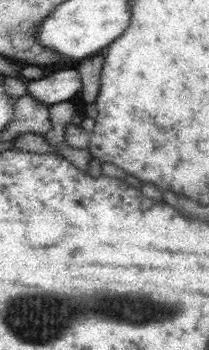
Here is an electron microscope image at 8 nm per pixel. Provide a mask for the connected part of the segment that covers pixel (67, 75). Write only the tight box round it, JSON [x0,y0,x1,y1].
[25,69,81,105]

